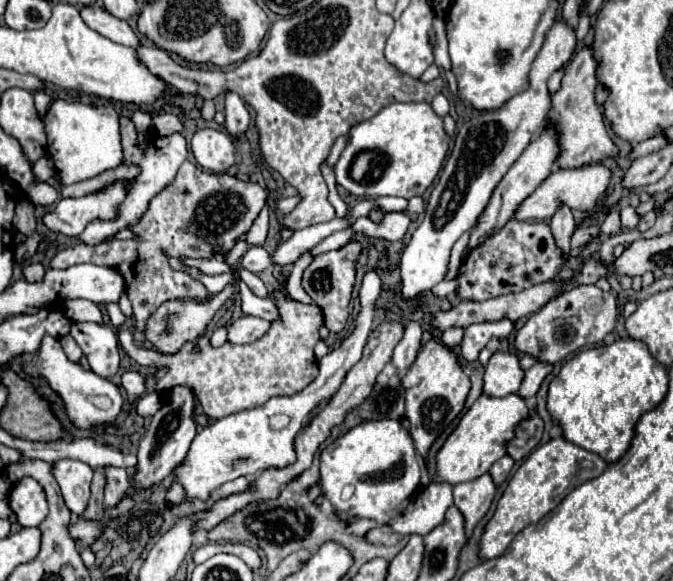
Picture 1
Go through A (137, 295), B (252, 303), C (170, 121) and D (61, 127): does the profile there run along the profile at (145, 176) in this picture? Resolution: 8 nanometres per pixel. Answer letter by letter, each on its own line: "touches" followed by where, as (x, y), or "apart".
A: touches (158, 192)
B: apart
C: touches (164, 134)
D: touches (120, 140)

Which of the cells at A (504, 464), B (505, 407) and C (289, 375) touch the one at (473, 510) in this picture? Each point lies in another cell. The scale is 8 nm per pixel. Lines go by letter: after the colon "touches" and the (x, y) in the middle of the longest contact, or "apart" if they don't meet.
A: touches (492, 478)
B: touches (471, 479)
C: apart

